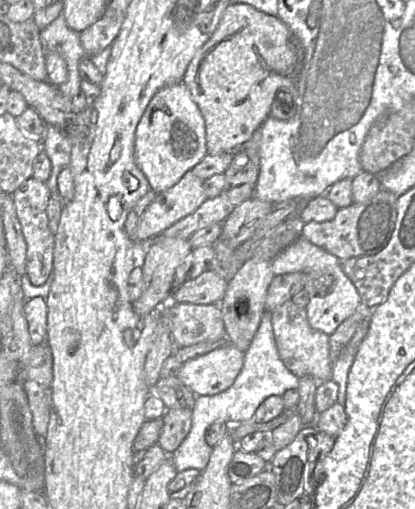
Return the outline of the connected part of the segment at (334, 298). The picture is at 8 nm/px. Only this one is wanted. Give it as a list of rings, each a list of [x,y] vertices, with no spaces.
[[[302,235],[270,261],[275,276],[302,272],[306,276],[304,289],[309,302],[305,307],[310,326],[326,335],[332,335],[339,325],[353,315],[361,305],[358,290],[342,269],[334,255],[312,244]]]

